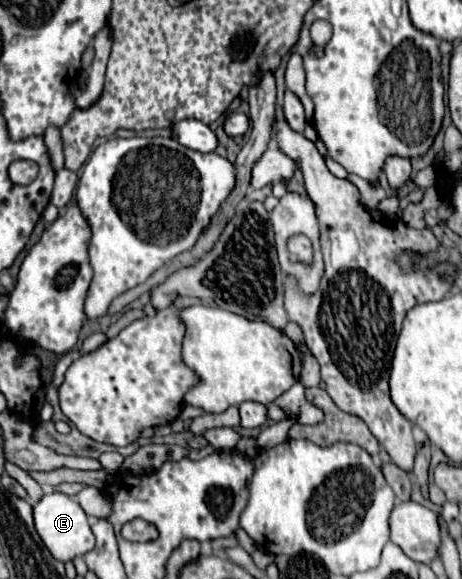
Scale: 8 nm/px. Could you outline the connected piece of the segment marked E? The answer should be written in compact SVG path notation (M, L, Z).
M64 492L44 494L34 504L34 526L36 526L36 532L42 538L44 546L50 550L50 554L56 560L68 562L74 556L84 556L86 552L90 552L90 548L94 548L94 534L90 530L88 516L84 514L82 506Z

